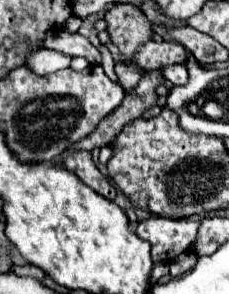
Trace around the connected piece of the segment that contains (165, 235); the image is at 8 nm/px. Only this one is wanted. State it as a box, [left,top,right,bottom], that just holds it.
[136,217,196,263]

